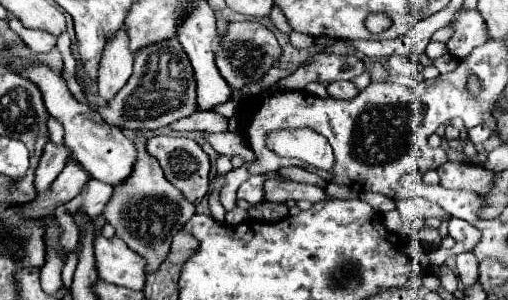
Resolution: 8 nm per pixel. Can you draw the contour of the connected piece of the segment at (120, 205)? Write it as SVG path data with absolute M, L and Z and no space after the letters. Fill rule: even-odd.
M146 136L134 138L138 158L130 172L130 178L114 186L114 192L102 216L106 218L108 224L116 228L118 238L122 238L142 258L146 258L148 272L154 272L168 256L174 232L178 232L178 228L182 228L196 214L196 204L188 202L184 194L164 178L158 160L146 152L146 142L148 142Z

